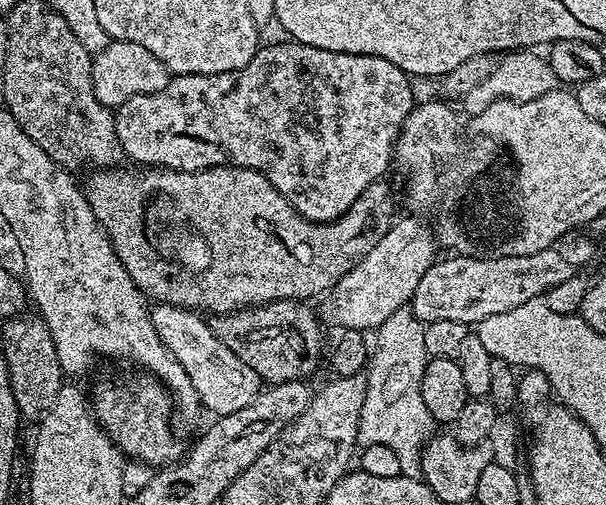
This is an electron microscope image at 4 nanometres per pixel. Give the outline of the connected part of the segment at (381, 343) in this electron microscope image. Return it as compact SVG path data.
M409 309L385 317L385 321L374 332L373 350L369 355L369 366L365 371L365 401L359 414L358 442L366 445L385 445L397 453L401 461L401 475L417 479L423 473L425 444L432 438L433 420L425 401L421 401L421 377L423 363L403 363L403 343L421 345L425 341L425 324Z

